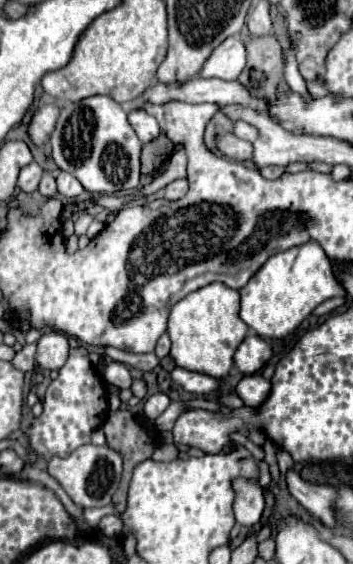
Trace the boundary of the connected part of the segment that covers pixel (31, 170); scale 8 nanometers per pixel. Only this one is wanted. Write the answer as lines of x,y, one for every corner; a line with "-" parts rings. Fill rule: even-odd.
32,161
30,165
26,165
26,167
20,169
20,175
18,175
18,187
20,187
22,191
26,191
26,193
36,191
42,173
44,173
42,167
40,167
36,161

